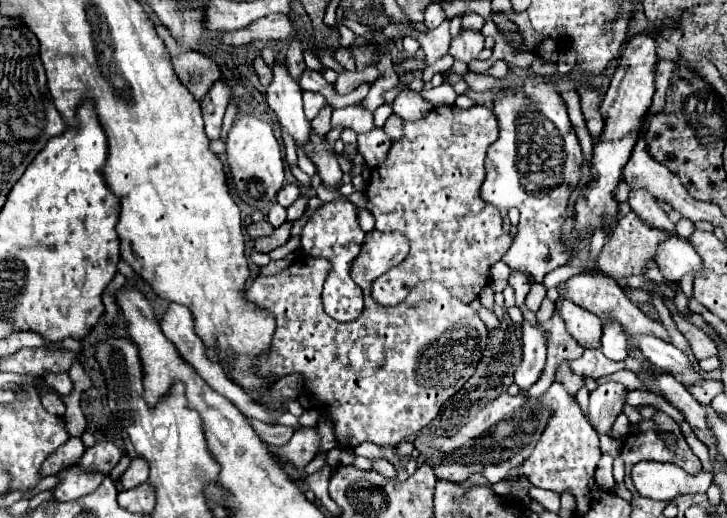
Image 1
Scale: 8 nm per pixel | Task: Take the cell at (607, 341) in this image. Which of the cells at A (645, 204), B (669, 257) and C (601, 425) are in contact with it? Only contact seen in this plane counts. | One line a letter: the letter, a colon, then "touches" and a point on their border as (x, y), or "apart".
A: apart
B: apart
C: apart

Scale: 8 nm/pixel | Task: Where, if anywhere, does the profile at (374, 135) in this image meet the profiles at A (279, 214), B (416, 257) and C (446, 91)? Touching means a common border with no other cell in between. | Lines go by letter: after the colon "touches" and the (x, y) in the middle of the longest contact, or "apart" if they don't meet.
A: apart
B: touches (385, 158)
C: apart

